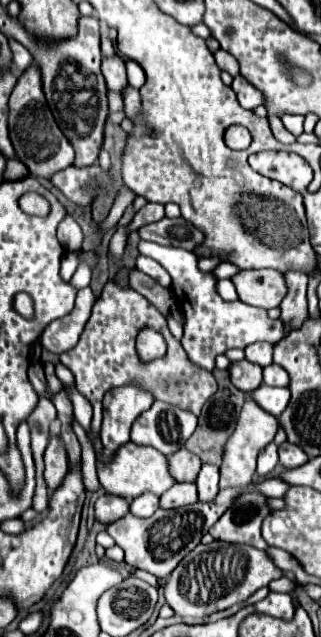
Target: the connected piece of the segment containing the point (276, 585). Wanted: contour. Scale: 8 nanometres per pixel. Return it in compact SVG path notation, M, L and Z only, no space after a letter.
M285 576L281 577L280 581L272 581L268 585L270 591L282 591L282 593L290 593L296 587L296 583Z

